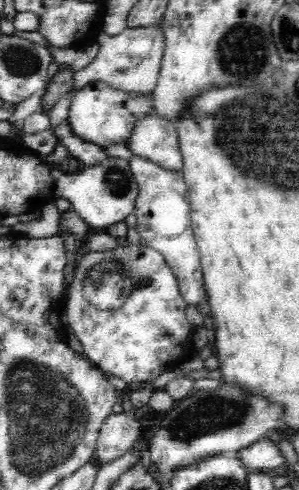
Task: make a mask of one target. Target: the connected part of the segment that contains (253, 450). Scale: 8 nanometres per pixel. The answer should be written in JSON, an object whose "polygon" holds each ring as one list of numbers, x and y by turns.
{"polygon":[[271,438,255,441,238,451,239,460,245,466,247,473,267,473,283,466,283,455,277,449,277,443,271,443]]}

